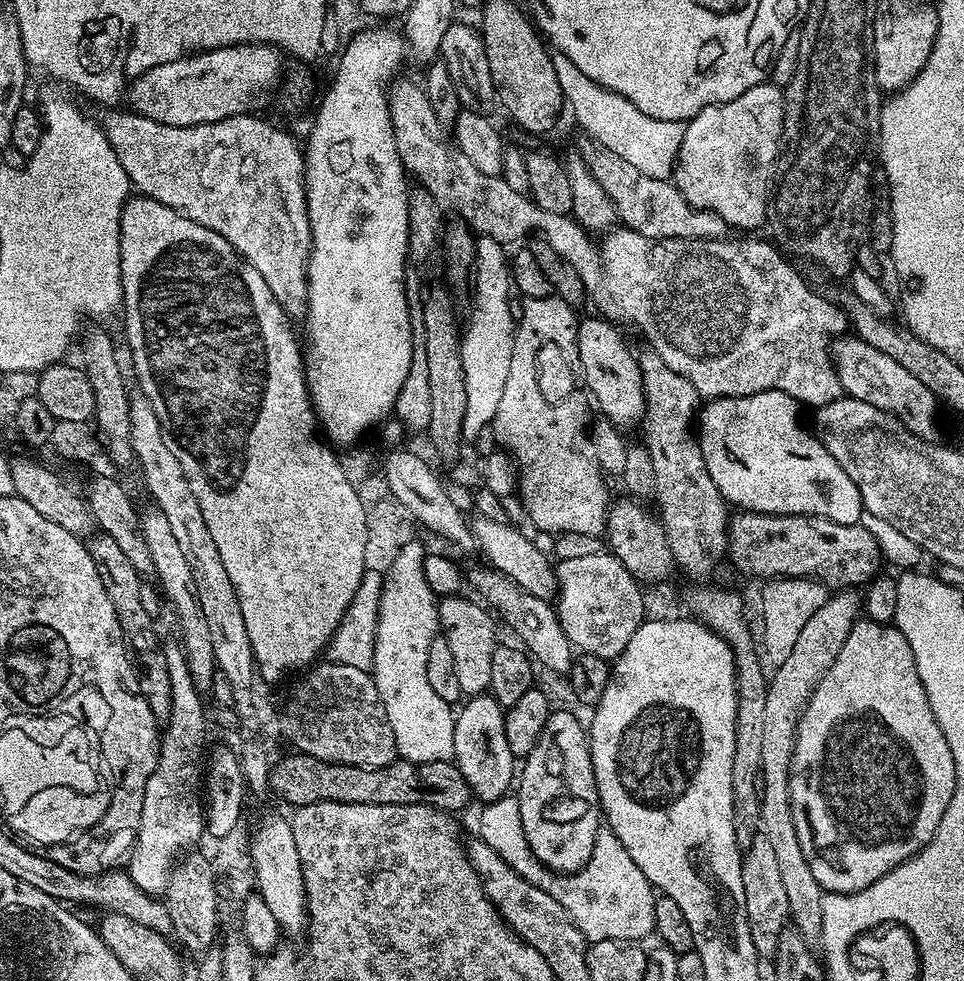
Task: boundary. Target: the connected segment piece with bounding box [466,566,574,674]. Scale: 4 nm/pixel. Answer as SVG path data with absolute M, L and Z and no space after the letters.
M491 566L483 567L467 569L466 572L467 583L470 588L472 584L473 590L477 592L475 595L501 621L504 619L512 627L513 634L521 640L519 643L527 649L531 659L537 665L540 663L542 667L549 668L552 672L560 672L560 674L566 674L571 670L574 649L562 630L560 620L556 617L555 607L549 601L536 598L534 594L527 593L522 586L516 585L511 578L504 576L496 571L495 568Z

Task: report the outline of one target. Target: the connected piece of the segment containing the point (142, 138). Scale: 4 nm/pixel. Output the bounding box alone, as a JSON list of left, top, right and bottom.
[98,106,312,318]

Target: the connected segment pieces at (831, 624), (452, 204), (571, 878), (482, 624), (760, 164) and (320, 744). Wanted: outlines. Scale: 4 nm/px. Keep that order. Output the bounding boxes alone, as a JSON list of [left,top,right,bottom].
[[760,590,862,941],[387,79,849,406],[479,794,657,942],[439,594,498,697],[674,82,784,229],[278,662,398,768]]

